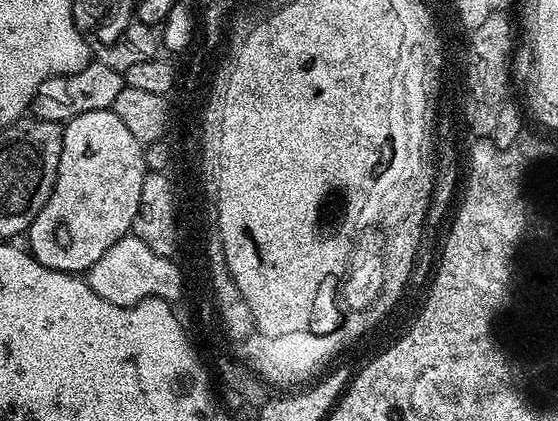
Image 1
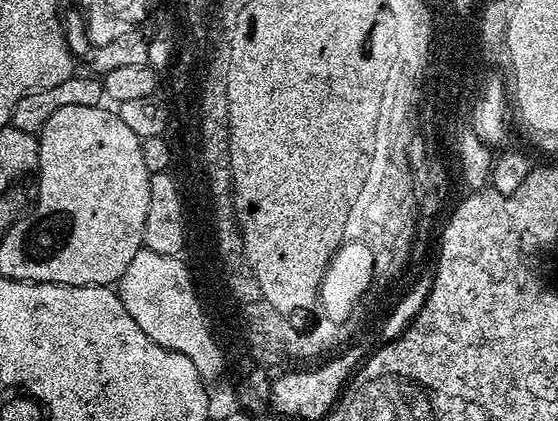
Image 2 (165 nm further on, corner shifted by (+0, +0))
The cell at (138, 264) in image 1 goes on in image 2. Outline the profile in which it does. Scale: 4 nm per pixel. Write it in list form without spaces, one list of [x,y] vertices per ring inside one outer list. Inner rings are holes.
[[[143,247],[138,254],[134,254],[134,258],[130,258],[130,266],[126,266],[120,276],[120,301],[122,306],[126,306],[126,314],[130,314],[134,322],[138,322],[142,334],[146,334],[166,350],[190,358],[198,374],[205,381],[212,382],[215,376],[223,374],[224,366],[226,368],[226,352],[222,345],[209,339],[200,308],[196,305],[188,283],[189,274],[178,257],[154,254],[154,250]]]

